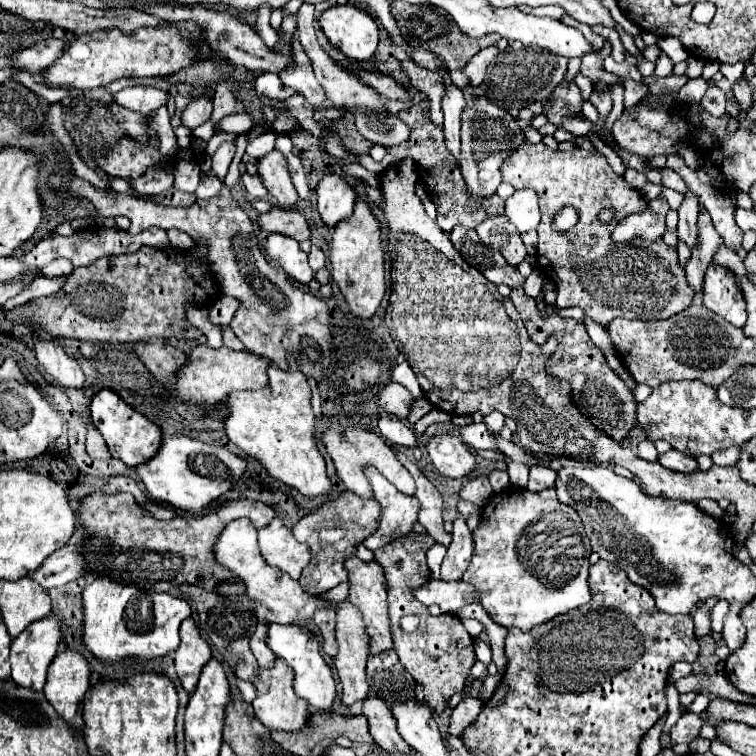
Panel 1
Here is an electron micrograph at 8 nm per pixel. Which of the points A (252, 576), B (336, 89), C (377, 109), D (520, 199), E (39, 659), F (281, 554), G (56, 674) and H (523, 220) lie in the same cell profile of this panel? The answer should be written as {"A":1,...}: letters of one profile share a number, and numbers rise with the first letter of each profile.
{"A":1,"B":2,"C":2,"D":3,"E":4,"F":5,"G":6,"H":3}

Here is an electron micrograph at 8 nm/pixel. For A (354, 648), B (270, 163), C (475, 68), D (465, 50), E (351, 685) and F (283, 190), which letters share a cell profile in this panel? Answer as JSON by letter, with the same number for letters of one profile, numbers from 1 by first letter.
{"A":1,"B":2,"C":3,"D":4,"E":1,"F":2}

